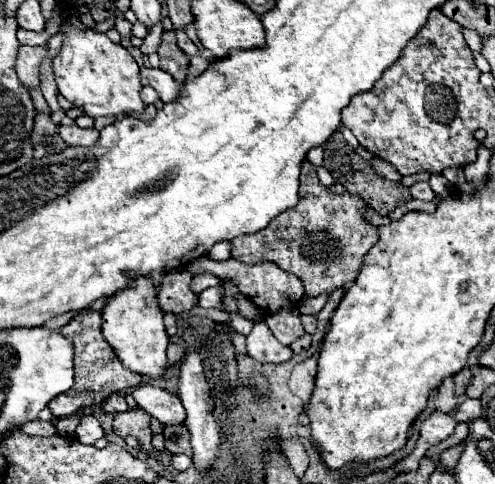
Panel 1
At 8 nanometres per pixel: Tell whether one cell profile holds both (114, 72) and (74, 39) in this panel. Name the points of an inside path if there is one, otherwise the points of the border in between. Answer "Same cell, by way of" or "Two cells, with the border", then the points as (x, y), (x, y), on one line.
Same cell, by way of (97, 54)

